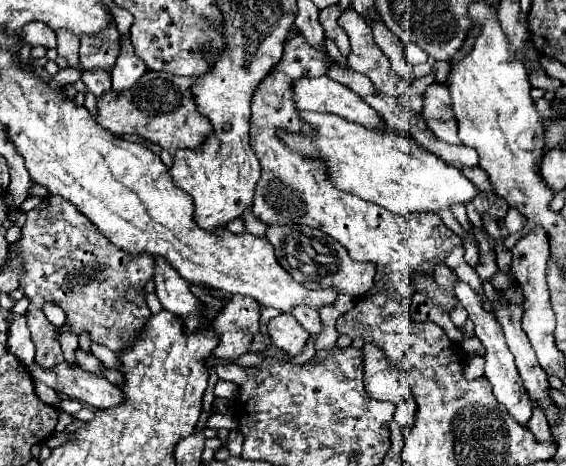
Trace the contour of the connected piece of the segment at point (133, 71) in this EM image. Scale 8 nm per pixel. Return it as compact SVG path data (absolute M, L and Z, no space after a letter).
M122 39L122 51L118 55L116 67L112 69L112 91L122 93L130 89L142 77L142 73L146 73L144 61L136 57L130 41Z

